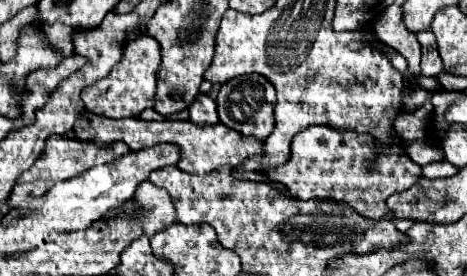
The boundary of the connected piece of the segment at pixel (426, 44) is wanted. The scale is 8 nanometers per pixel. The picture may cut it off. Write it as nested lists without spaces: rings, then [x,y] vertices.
[[[431,30],[421,32],[421,36],[417,36],[419,44],[421,44],[421,74],[423,76],[437,76],[443,72],[443,64],[441,64],[441,56],[437,52],[437,44],[435,44],[435,36]]]

